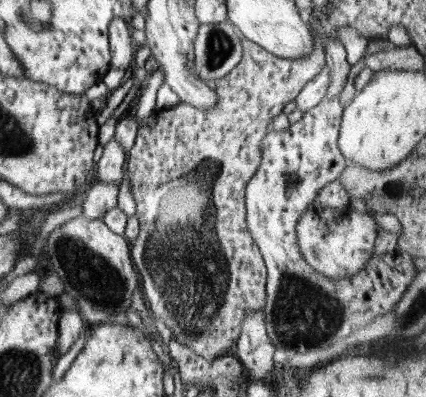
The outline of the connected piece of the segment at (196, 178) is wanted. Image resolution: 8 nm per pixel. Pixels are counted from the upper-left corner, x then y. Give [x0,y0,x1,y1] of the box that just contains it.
[124,16,326,360]

